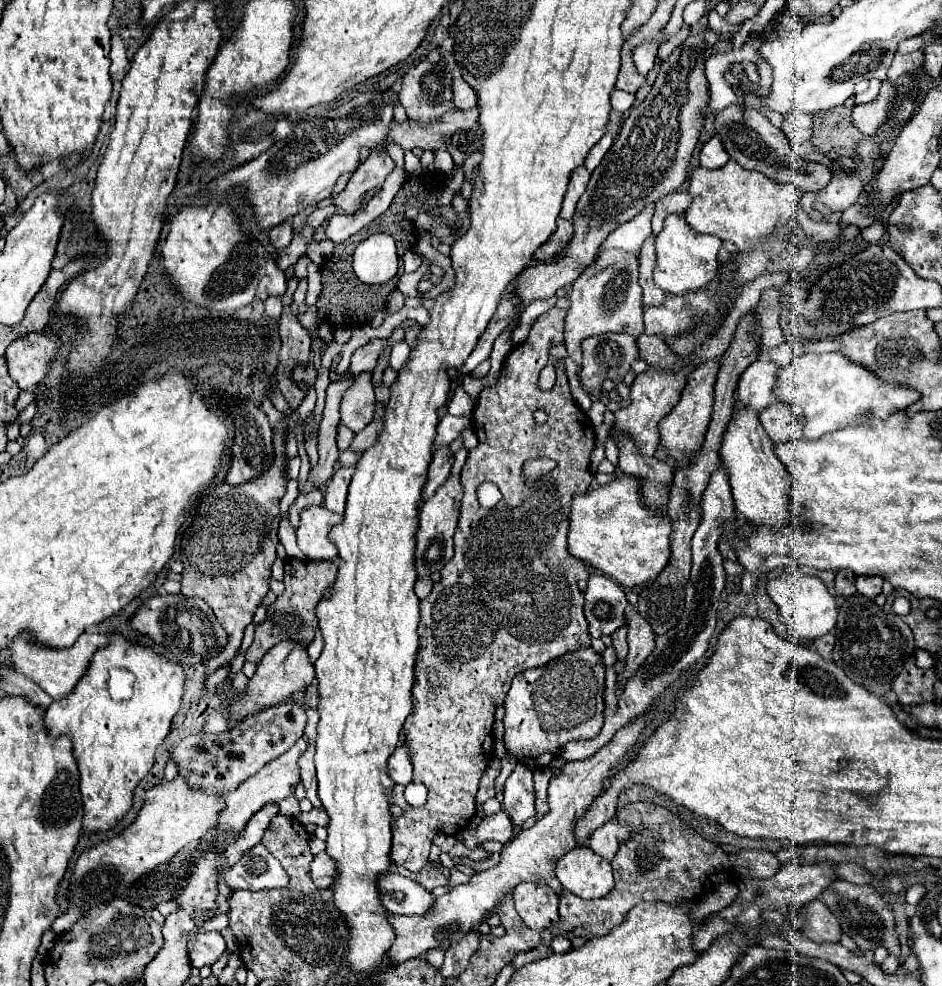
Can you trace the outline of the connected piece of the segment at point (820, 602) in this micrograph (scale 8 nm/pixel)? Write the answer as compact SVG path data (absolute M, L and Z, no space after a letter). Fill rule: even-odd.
M799 571L781 575L767 585L767 593L773 599L773 603L779 607L781 621L795 631L797 635L805 639L817 639L825 633L829 633L837 623L837 601L829 593L829 589L823 585L823 581L815 575L803 575Z

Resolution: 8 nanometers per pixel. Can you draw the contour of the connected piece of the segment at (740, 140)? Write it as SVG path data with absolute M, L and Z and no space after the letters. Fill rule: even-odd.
M729 105L721 113L717 113L715 131L723 141L725 151L729 153L731 159L735 159L741 167L749 171L763 173L771 181L791 183L797 185L801 191L813 191L813 193L817 193L831 181L831 169L821 163L801 159L801 171L799 171L799 159L789 153L791 147L787 143L787 137L783 135L781 129L773 127L769 119L759 111L745 111L737 105Z

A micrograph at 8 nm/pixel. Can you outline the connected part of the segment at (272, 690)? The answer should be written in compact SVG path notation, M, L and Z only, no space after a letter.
M293 639L281 641L269 653L265 653L261 663L257 665L255 675L249 679L249 689L241 697L231 699L229 715L233 721L243 721L247 715L287 701L295 691L307 691L315 679L315 665L307 653L307 645L303 641Z

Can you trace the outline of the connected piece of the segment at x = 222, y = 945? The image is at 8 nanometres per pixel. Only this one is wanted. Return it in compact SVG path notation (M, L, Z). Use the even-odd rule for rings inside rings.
M211 931L211 933L199 933L191 939L189 945L189 957L193 967L203 967L203 965L213 965L227 949L227 943L221 933Z

